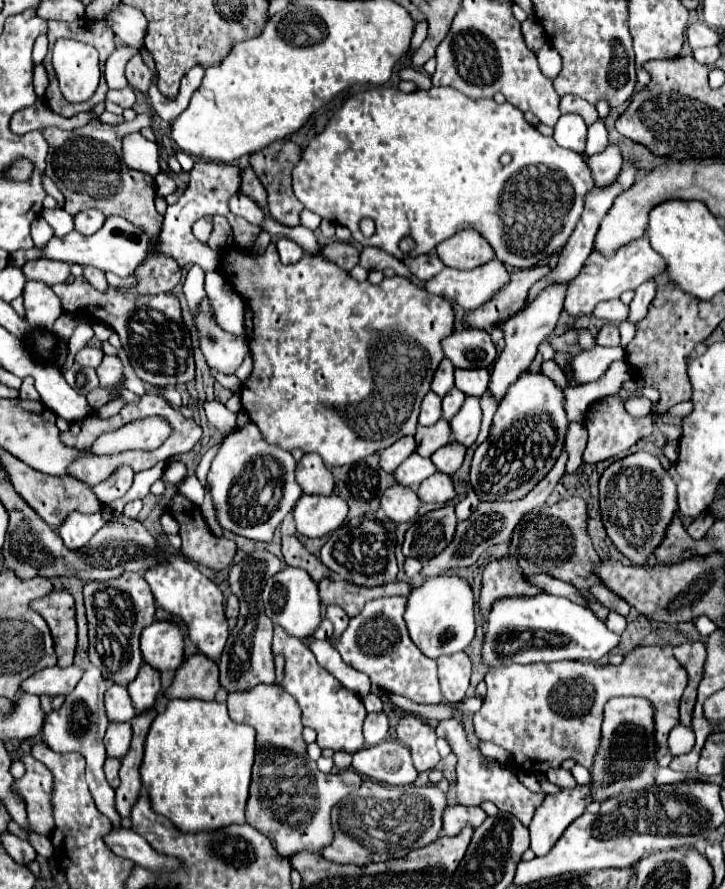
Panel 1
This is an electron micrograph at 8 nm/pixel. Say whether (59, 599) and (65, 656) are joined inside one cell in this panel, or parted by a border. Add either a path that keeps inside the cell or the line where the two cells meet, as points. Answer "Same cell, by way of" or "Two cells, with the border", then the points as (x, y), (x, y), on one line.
Same cell, by way of (68, 628)

